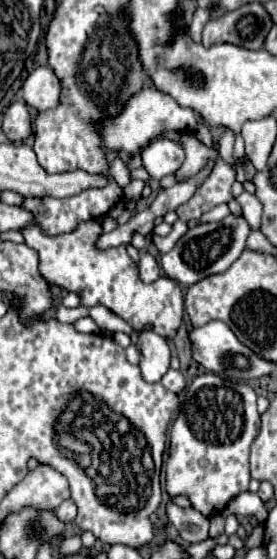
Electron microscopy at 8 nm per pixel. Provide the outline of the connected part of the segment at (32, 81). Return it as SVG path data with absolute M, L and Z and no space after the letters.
M37 67L23 83L23 99L37 111L55 109L61 99L61 83L51 67Z

